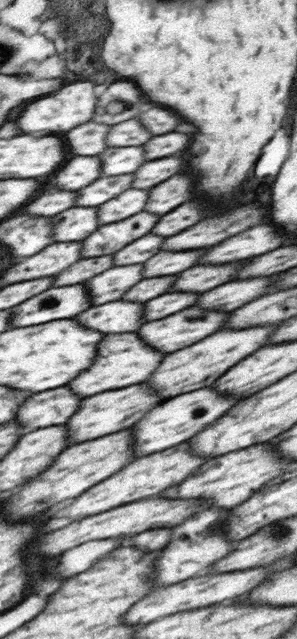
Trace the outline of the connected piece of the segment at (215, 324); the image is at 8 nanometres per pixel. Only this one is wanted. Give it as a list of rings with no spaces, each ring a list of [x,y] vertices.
[[[188,307],[180,313],[168,315],[160,321],[150,321],[144,325],[144,339],[156,347],[156,351],[176,351],[186,345],[192,345],[210,333],[220,329],[226,313],[218,311],[200,311],[198,307]]]

